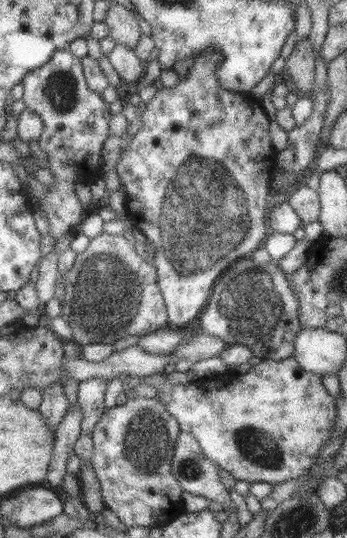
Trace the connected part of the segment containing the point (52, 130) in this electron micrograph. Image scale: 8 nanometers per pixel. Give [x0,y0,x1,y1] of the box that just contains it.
[23,49,110,241]

